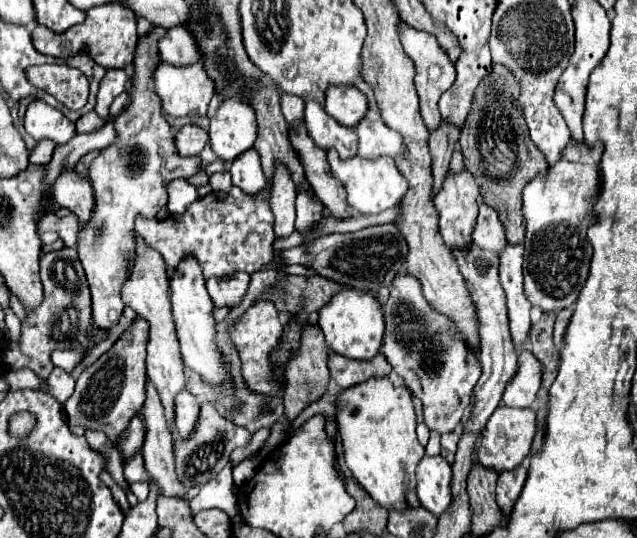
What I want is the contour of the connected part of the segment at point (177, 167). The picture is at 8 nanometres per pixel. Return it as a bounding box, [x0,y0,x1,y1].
[77,27,203,331]

